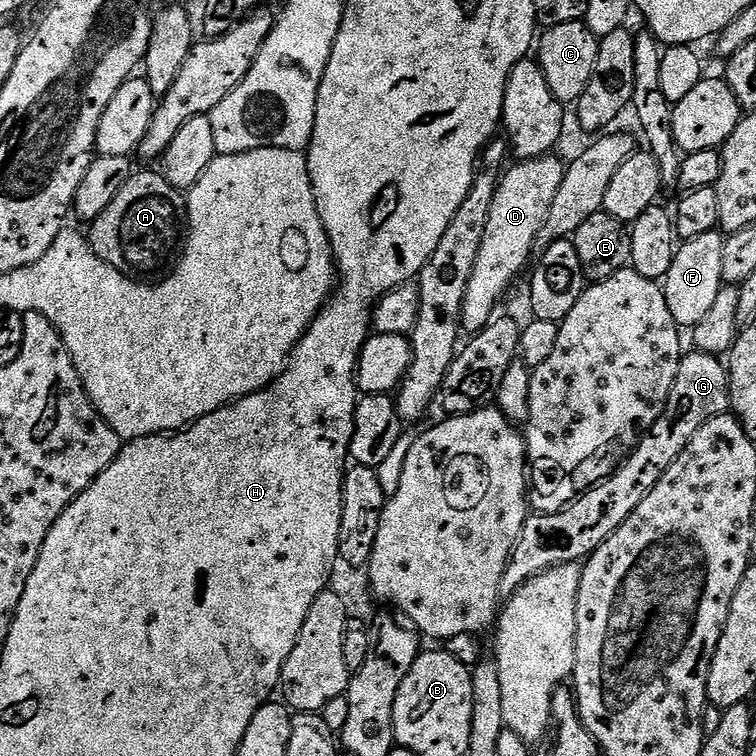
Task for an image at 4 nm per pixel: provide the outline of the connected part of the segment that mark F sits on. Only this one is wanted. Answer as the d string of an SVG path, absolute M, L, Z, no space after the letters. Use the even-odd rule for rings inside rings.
M719 231L701 234L693 240L683 241L674 254L674 262L670 262L670 270L664 275L662 287L666 306L670 306L670 314L677 326L691 330L710 310L714 298L718 298L721 288L725 287L722 278L722 246L724 236Z

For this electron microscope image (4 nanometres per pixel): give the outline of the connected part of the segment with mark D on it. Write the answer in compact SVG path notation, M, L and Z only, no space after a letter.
M555 154L521 160L513 165L512 169L509 167L501 175L500 182L496 185L490 218L486 222L486 234L482 234L482 250L478 250L478 262L474 262L470 282L466 286L460 323L463 331L468 334L480 332L497 315L496 307L499 306L500 299L507 294L516 275L524 267L529 267L536 239L546 222L546 214L550 214L554 194L558 194L558 186L562 186L566 167Z

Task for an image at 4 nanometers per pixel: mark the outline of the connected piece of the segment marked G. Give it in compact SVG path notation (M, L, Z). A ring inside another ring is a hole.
M689 352L689 356L687 353L680 357L678 374L674 378L674 386L670 386L662 414L641 436L623 464L607 480L601 480L596 487L577 496L561 512L529 515L522 526L522 534L518 534L518 542L514 542L514 550L510 550L506 570L502 570L501 589L517 592L527 580L547 572L549 568L587 560L598 546L602 546L602 542L606 542L606 538L614 534L614 530L618 530L618 526L622 526L622 522L626 522L626 518L630 518L630 514L634 514L634 510L638 510L638 502L658 486L662 474L666 474L666 470L670 470L670 462L686 450L690 438L694 438L710 418L729 411L732 399L728 393L725 361L705 352Z

